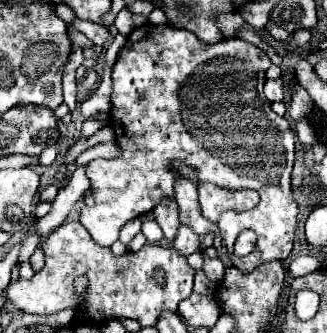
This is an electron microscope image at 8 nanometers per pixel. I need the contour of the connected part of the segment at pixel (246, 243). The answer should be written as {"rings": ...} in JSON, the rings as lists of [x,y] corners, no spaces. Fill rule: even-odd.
{"rings":[[[244,230],[240,233],[234,244],[234,253],[237,256],[245,256],[253,251],[257,236],[252,230]]]}

